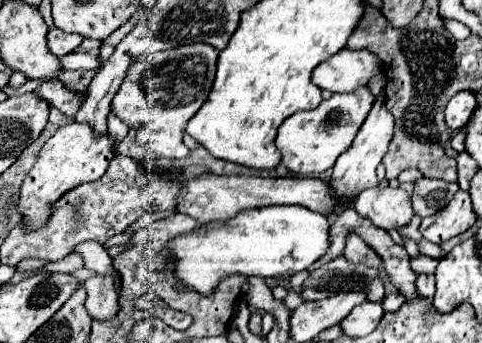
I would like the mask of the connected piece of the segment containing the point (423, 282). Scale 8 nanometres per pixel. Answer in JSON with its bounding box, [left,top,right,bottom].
[415,275,435,299]

